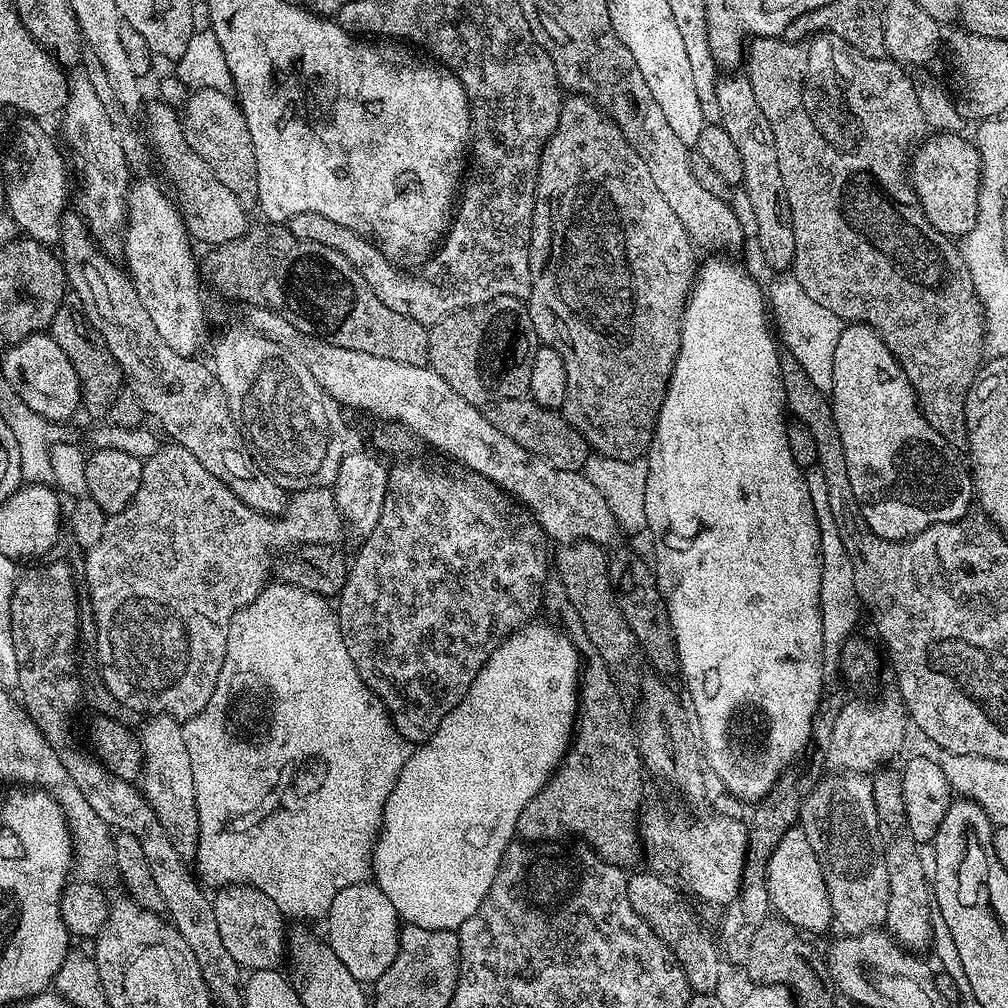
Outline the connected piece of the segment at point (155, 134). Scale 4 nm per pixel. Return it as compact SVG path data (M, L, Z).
M155 103L143 109L144 132L172 183L171 191L178 201L178 209L189 237L193 241L201 240L204 246L225 244L234 242L234 238L242 238L242 234L250 227L249 213L242 202L238 202L238 198L234 198L234 194L230 194L230 190L218 182L214 170L210 170L210 166L197 154L192 144L186 142L181 113L171 104Z

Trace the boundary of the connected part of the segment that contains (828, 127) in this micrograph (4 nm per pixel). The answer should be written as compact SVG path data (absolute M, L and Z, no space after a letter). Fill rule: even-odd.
M821 32L806 40L785 40L780 36L755 37L746 48L746 68L747 64L746 75L750 86L754 86L754 98L758 98L758 106L762 106L762 114L766 114L770 130L774 130L774 146L778 146L778 166L782 170L782 182L786 186L786 202L790 202L790 218L794 222L791 275L796 277L802 290L806 290L806 294L810 294L810 298L814 298L818 306L826 306L830 314L838 314L842 321L866 324L875 330L902 366L906 378L910 378L926 422L930 422L930 426L934 426L934 430L938 430L938 434L942 434L942 438L946 438L946 442L953 448L967 449L966 394L970 394L970 386L976 381L976 375L979 374L986 356L986 317L984 305L976 296L970 270L966 270L963 251L957 245L955 248L952 245L955 243L949 237L934 230L930 218L926 218L922 210L918 194L912 188L910 157L926 136L917 85L912 85L911 78L904 73L907 72L905 65L884 56L863 56L861 52L854 50L854 46L832 32Z

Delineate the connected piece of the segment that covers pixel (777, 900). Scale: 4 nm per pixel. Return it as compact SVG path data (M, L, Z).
M797 826L786 830L782 840L770 854L768 870L768 902L771 911L787 924L793 924L801 933L824 932L834 924L830 894L822 874L822 866L810 838L806 838L804 829Z

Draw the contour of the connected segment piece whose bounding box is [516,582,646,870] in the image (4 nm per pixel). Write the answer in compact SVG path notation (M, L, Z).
M552 582L546 588L546 608L552 612L557 612L560 615L559 623L562 625L563 631L566 633L569 640L576 645L577 652L580 653L580 703L578 705L578 719L574 729L572 742L568 746L568 755L564 758L564 763L553 772L552 777L546 782L546 786L542 786L542 790L538 790L538 794L534 794L534 798L530 798L530 802L526 802L526 806L522 810L522 814L516 823L516 836L524 842L560 842L565 838L575 838L577 841L583 842L588 847L595 850L606 862L610 862L614 866L625 870L632 870L641 863L642 847L641 838L638 831L638 817L642 812L642 803L640 799L643 798L644 780L646 781L646 773L644 771L644 761L640 759L640 745L634 727L634 716L631 711L627 712L624 709L624 696L620 693L620 688L616 685L613 669L609 668L608 663L602 658L602 654L598 654L598 650L594 650L594 642L590 642L590 638L586 638L586 630L582 626L582 622L578 618L578 614L574 610L574 606L570 606L570 602L564 593L564 587L558 582Z

